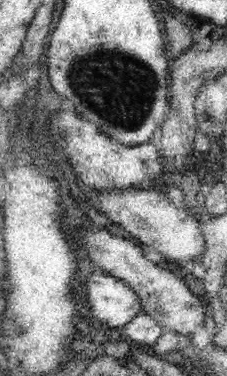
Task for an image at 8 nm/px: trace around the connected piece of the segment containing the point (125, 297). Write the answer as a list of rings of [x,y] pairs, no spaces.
[[[94,270],[86,276],[85,294],[89,312],[93,314],[99,327],[120,327],[134,319],[143,311],[141,298],[136,290],[126,285],[120,278],[104,275]]]

